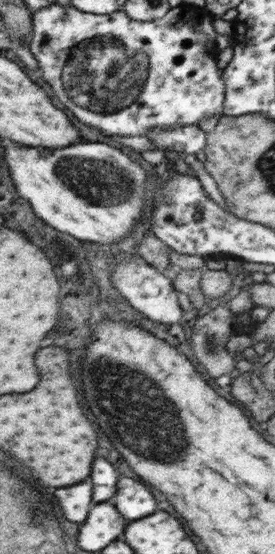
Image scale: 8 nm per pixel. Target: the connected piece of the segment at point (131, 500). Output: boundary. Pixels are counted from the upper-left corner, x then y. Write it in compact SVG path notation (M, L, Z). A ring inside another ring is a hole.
M126 476L120 478L120 496L116 496L114 504L120 508L120 512L124 512L124 518L128 520L140 520L158 510L154 494L138 480Z

